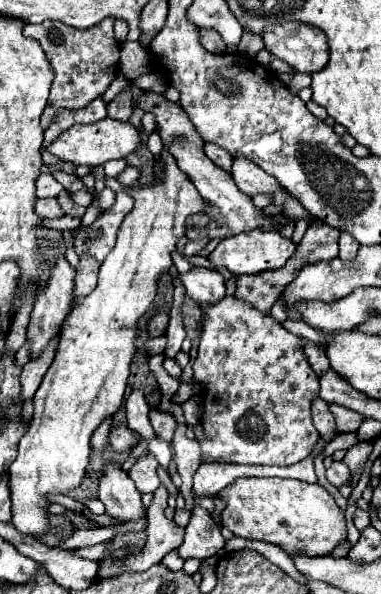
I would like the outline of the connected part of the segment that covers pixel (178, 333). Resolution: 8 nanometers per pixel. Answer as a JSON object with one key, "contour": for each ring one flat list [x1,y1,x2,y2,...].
{"contour":[[174,279,174,303,172,303,172,309,170,309,170,323,168,323,168,329,166,329,166,339,168,339,168,345,166,345,166,351,164,351,166,357,174,357,180,351,180,345,186,337,186,331,184,331,184,325,182,325,182,315,180,315,182,301,184,301,184,287,178,279]]}

